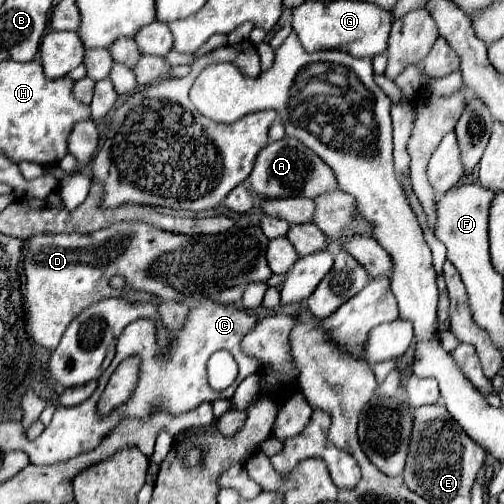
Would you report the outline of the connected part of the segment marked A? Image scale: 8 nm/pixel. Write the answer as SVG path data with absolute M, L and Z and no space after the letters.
M293 137L271 141L255 159L255 167L249 175L249 189L259 199L287 199L287 197L309 197L329 193L337 189L337 177L333 169L321 161L309 147Z

